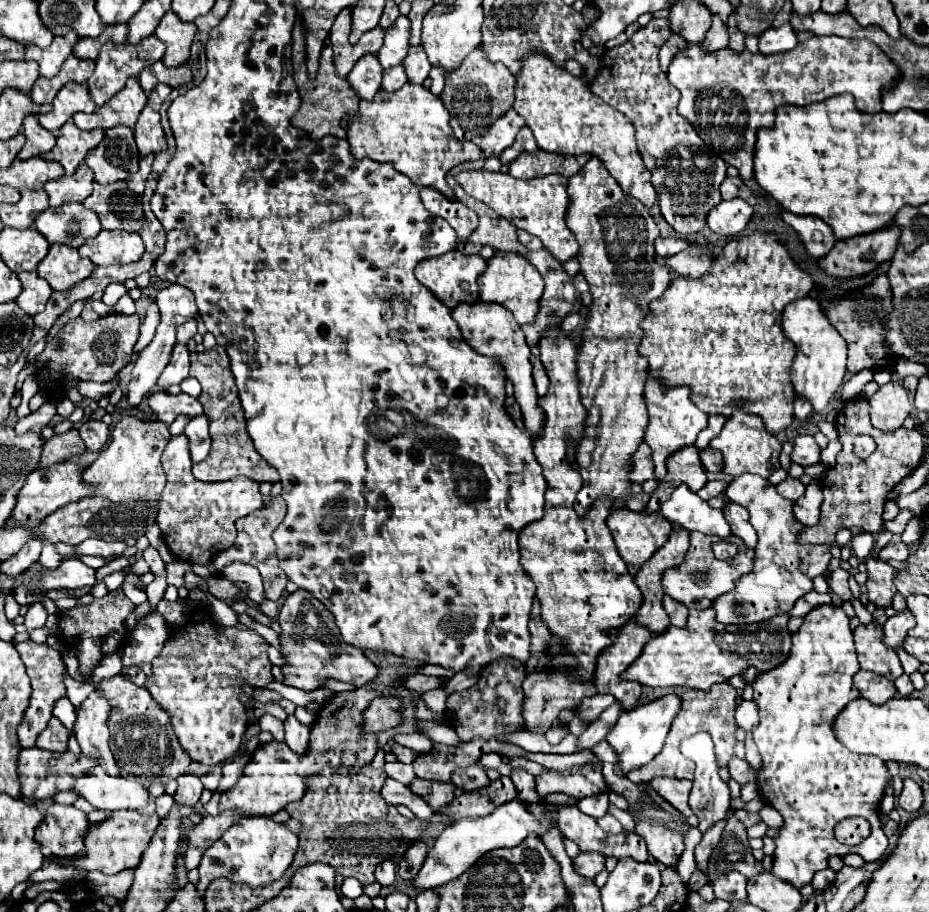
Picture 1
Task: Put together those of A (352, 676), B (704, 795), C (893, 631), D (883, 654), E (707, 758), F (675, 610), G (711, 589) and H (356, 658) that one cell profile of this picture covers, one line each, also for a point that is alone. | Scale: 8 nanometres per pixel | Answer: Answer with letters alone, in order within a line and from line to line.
A H
B E
C
D
F
G

